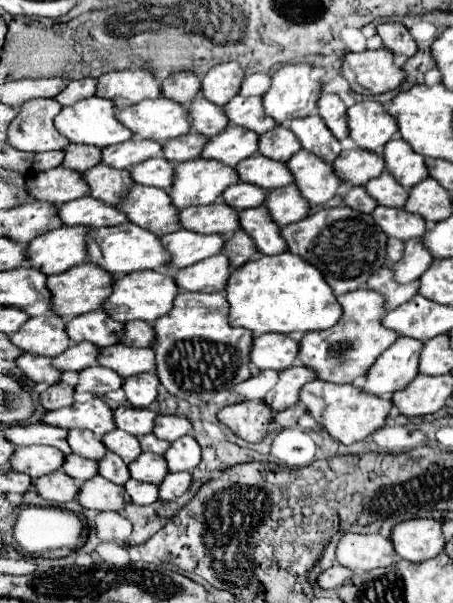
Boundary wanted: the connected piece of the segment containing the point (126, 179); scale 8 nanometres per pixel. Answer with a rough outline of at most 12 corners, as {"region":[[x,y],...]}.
{"region":[[97,164],[85,172],[91,196],[111,206],[135,184],[127,170]]}

